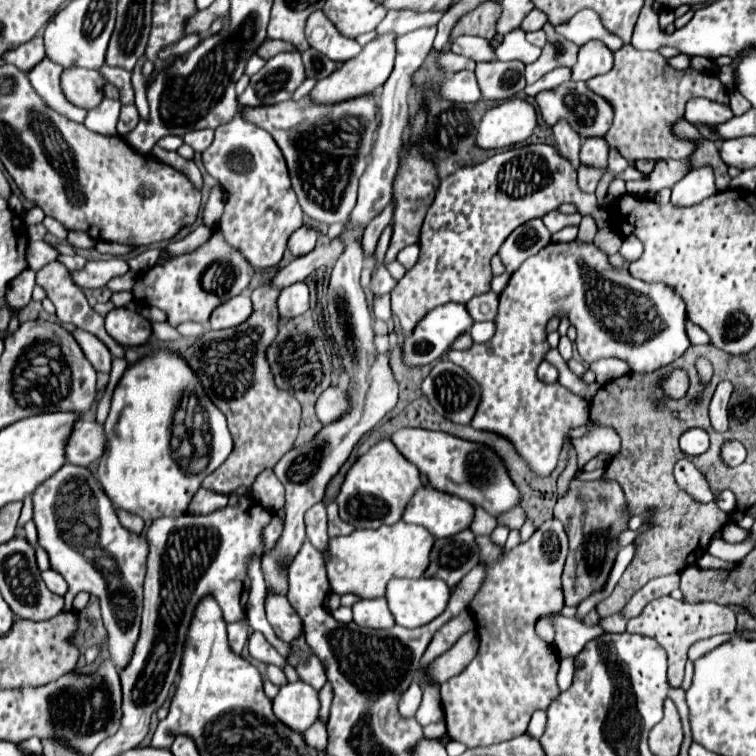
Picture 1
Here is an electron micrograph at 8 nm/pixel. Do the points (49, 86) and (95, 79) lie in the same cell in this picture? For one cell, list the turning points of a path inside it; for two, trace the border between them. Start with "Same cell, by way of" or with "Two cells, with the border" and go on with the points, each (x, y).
Two cells, with the border (64, 69), (60, 79), (63, 94), (66, 96), (66, 99), (69, 102), (71, 102), (71, 104), (79, 106), (79, 108), (87, 109), (88, 111)

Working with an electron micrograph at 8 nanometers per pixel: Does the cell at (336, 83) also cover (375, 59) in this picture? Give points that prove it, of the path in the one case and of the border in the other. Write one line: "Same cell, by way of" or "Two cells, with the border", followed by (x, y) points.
Same cell, by way of (356, 70)

